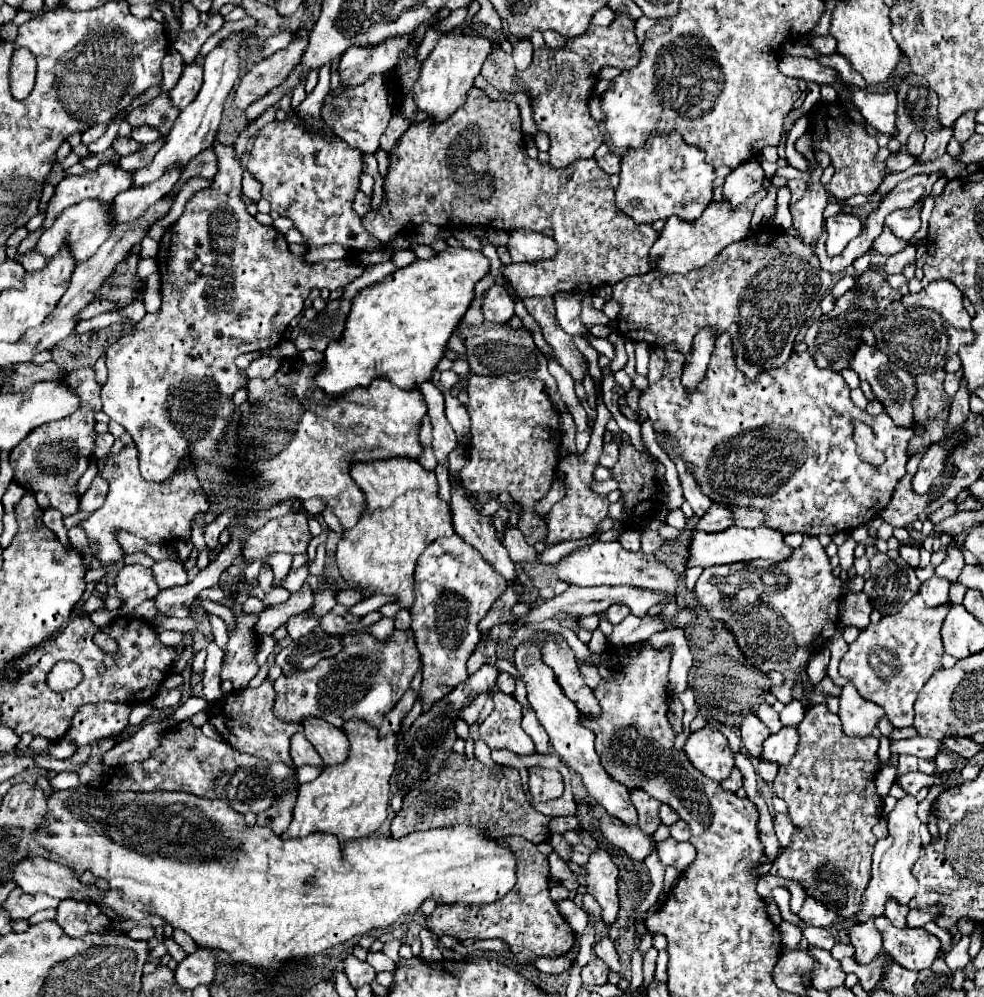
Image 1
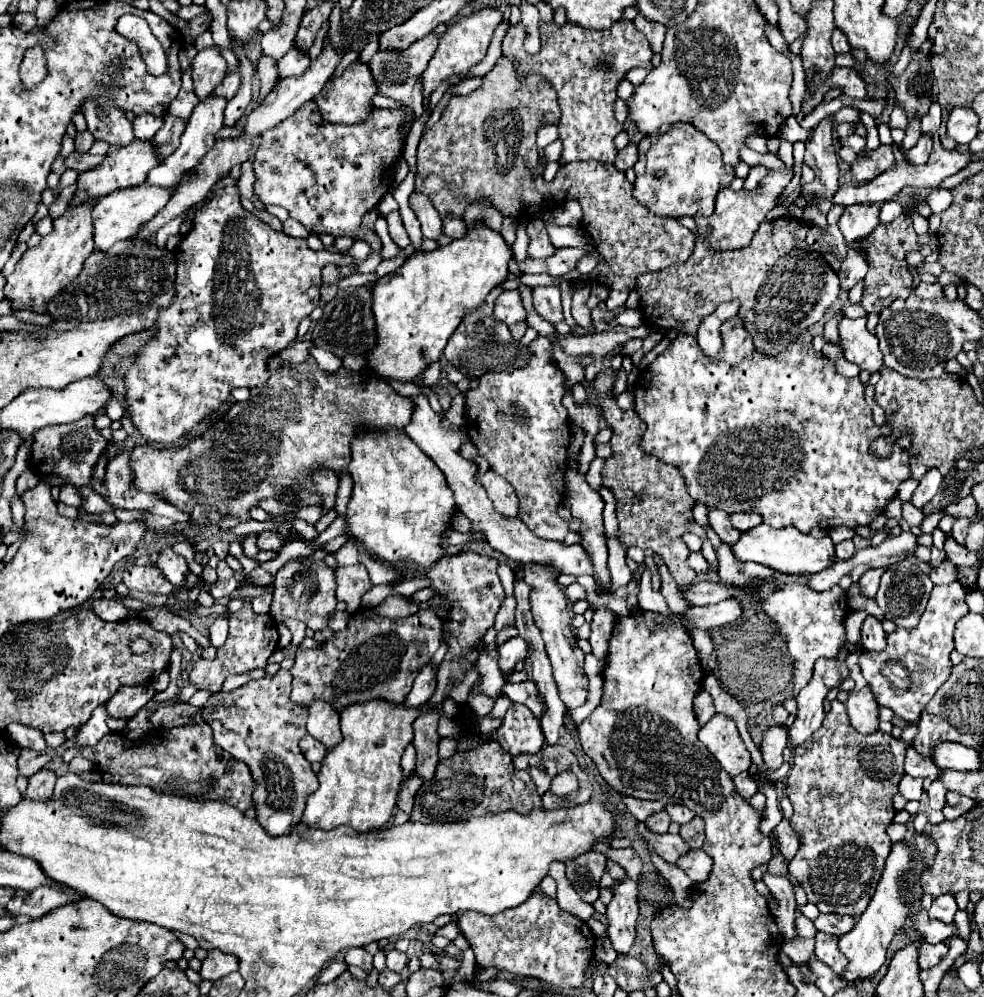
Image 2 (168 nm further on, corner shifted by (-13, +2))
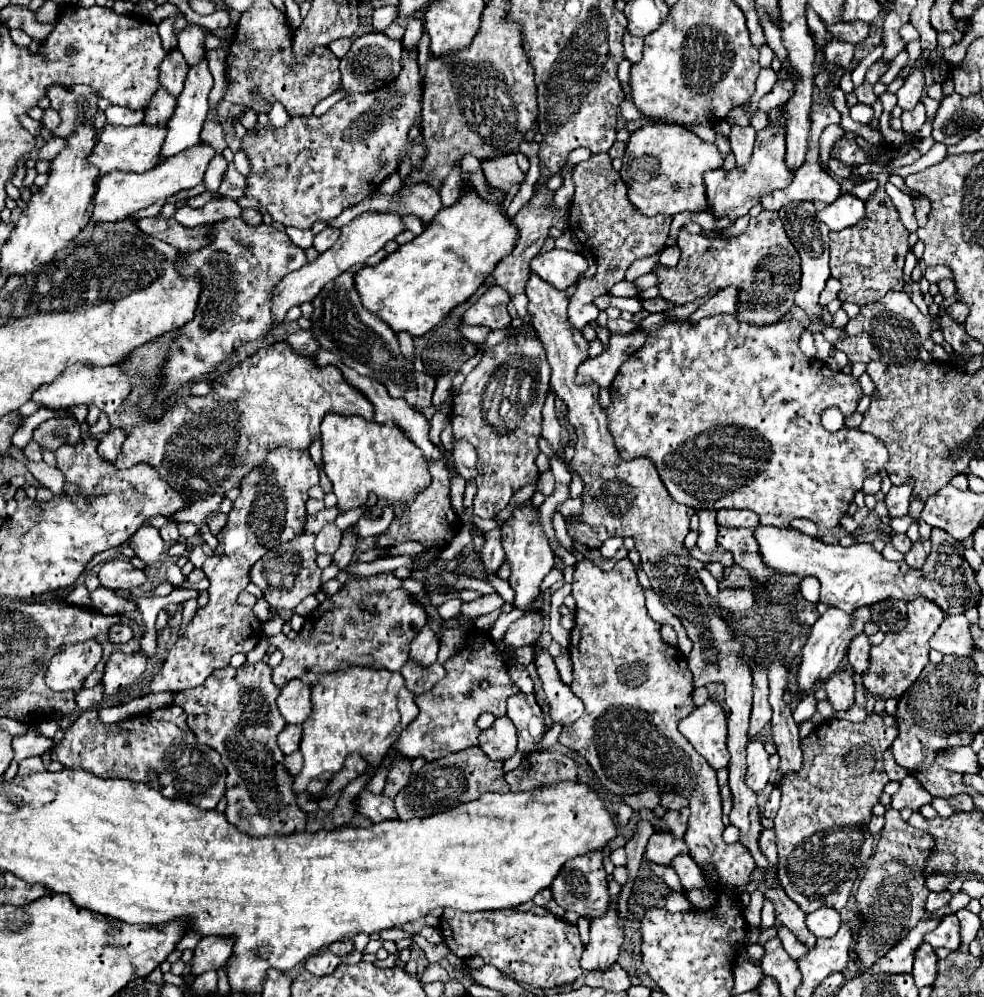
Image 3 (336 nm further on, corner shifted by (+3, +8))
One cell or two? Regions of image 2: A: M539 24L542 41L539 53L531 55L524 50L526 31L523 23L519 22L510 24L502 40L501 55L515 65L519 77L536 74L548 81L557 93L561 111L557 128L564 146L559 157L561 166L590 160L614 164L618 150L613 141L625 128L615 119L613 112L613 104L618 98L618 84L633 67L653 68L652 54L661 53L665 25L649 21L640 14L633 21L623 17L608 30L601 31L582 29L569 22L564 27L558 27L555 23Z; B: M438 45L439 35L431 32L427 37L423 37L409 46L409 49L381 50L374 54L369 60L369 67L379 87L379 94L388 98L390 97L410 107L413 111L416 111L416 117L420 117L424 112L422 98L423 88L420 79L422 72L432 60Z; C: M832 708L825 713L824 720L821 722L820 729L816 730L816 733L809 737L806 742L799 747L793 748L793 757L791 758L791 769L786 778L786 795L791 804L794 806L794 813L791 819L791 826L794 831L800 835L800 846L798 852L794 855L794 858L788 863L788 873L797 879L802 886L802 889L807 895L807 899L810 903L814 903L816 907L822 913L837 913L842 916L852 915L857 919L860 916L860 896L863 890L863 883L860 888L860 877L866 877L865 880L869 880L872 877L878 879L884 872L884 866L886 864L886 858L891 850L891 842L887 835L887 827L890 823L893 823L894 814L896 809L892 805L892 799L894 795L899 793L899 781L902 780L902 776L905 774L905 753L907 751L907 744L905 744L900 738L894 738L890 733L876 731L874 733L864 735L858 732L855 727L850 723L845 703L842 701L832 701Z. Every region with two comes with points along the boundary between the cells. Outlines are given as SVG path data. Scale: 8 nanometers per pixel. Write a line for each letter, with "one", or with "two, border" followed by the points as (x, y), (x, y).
A: two, border (633, 21), (633, 24), (648, 41), (653, 52)
B: one
C: one

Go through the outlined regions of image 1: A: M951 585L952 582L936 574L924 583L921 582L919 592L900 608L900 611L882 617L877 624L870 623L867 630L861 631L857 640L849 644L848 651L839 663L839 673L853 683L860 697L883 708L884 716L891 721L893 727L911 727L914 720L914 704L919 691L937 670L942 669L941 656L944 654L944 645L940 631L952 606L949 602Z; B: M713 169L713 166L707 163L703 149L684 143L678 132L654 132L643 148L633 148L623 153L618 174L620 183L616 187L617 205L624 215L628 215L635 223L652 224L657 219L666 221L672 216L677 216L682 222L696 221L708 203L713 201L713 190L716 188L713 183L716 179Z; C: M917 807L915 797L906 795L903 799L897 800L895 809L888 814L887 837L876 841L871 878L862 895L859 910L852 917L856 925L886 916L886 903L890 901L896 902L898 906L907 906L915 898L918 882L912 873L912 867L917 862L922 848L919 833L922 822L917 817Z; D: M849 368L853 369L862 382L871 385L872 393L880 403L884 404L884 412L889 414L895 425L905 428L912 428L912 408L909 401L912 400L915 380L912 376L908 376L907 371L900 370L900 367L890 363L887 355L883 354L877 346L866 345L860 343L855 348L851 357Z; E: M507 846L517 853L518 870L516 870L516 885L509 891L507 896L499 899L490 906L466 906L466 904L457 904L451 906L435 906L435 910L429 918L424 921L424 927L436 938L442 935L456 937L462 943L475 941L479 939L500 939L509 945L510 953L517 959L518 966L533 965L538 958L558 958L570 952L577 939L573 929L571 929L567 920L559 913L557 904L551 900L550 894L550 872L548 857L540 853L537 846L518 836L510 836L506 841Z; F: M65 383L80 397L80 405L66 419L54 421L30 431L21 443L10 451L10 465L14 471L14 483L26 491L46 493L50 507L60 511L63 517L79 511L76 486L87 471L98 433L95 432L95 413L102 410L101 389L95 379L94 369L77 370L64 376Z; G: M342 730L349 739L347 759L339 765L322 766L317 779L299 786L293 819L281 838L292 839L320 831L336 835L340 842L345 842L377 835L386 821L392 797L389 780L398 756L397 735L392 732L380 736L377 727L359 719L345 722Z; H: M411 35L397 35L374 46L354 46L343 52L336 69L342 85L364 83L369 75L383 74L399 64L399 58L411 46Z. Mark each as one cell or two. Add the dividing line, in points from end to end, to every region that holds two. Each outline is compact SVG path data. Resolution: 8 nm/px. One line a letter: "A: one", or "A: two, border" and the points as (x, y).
A: two, border (917, 592), (928, 606), (936, 606), (939, 603), (948, 602)
B: one
C: one
D: one
E: one
F: one
G: one
H: one

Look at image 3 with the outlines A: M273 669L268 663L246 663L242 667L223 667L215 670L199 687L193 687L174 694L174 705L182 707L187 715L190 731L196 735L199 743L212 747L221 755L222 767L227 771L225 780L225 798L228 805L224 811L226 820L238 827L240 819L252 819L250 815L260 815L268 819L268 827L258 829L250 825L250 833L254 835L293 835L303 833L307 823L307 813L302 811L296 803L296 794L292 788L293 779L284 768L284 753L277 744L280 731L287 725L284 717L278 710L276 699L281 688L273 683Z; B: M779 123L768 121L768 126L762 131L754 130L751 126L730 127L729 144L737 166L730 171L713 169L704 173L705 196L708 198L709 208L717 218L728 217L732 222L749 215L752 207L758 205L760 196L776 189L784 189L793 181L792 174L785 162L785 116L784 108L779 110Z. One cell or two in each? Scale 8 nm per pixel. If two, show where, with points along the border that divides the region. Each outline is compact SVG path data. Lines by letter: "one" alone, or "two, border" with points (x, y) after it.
A: one
B: two, border (756, 132), (749, 159), (737, 166)

